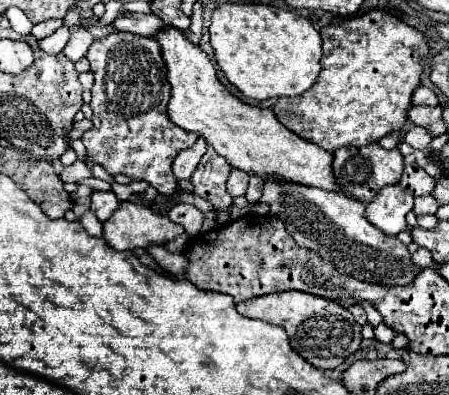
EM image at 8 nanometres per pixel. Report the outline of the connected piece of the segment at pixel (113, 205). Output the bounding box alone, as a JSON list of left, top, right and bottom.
[91,191,119,223]

